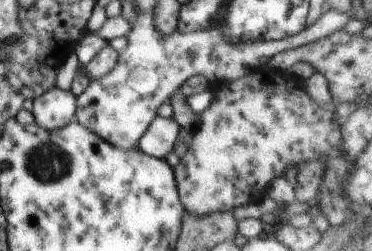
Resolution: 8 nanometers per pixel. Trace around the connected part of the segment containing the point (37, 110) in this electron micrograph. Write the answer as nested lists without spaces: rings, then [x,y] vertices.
[[[52,87],[33,100],[31,113],[38,126],[47,131],[55,131],[64,128],[69,122],[72,122],[72,119],[76,118],[77,108],[77,97],[71,90],[63,91]]]

